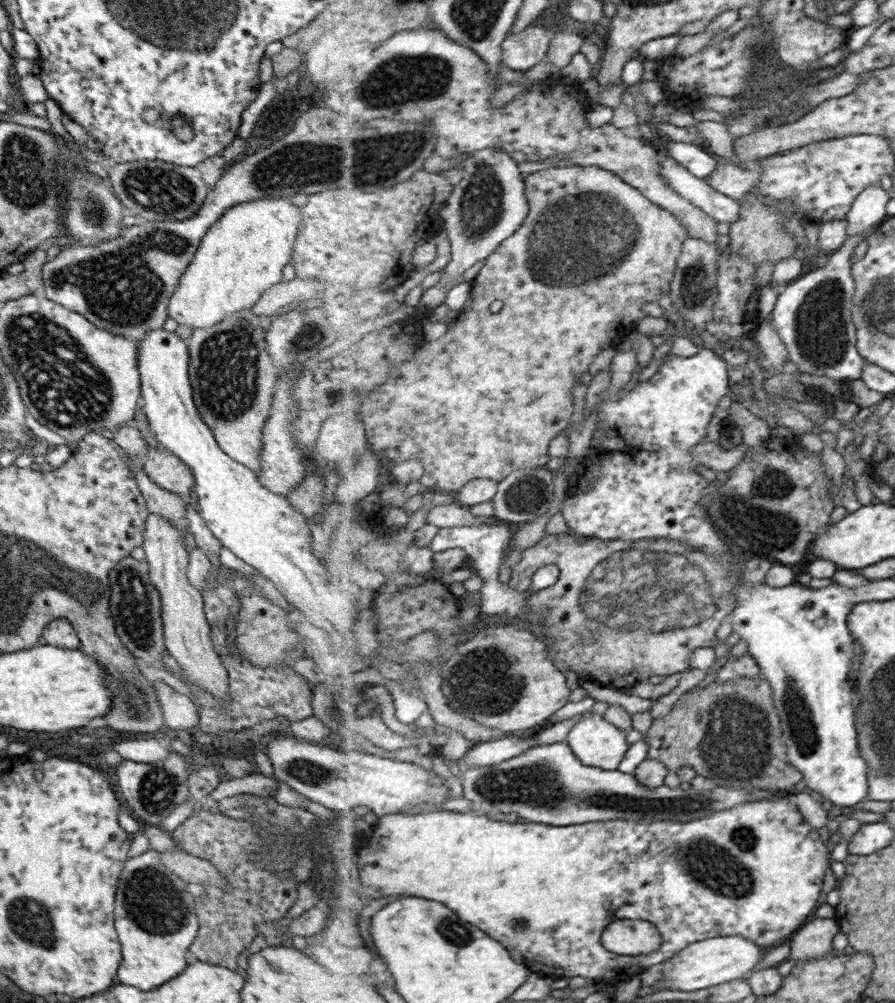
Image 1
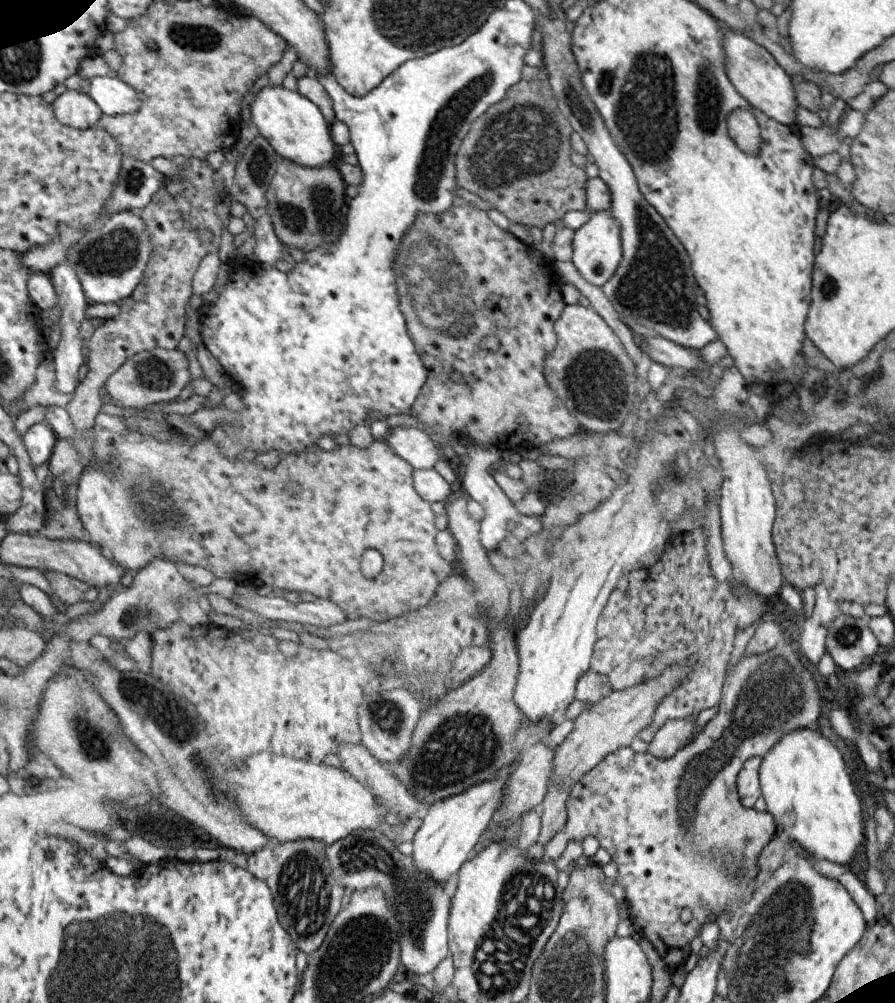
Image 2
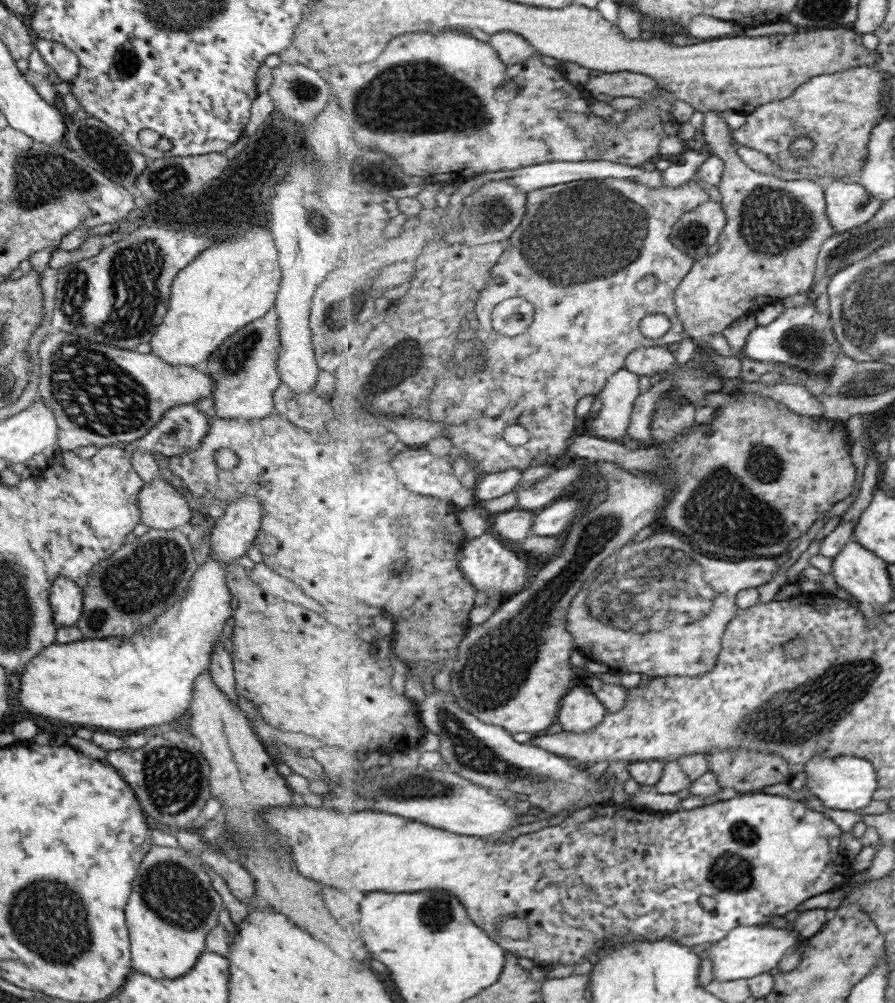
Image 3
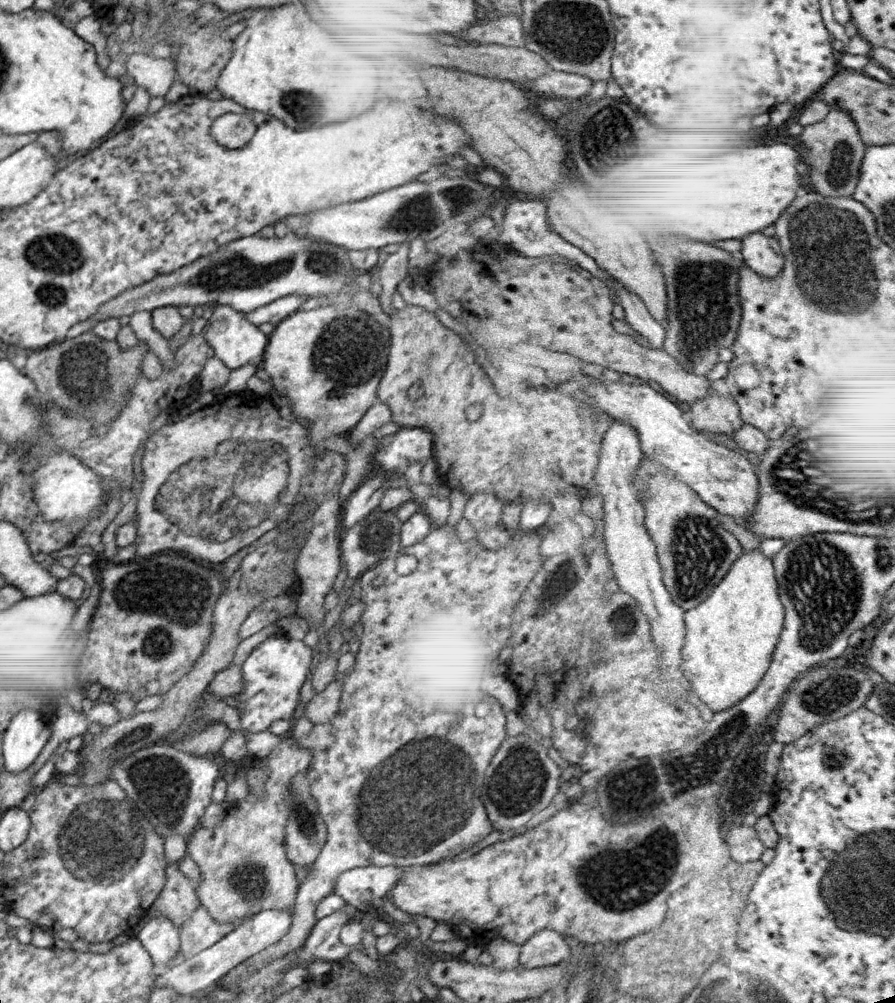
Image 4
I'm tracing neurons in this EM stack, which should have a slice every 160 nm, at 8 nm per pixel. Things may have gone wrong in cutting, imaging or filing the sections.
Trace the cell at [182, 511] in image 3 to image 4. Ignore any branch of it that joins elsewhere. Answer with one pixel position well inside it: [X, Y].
[713, 412]

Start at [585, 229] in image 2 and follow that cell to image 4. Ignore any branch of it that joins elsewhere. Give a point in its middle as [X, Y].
[235, 343]

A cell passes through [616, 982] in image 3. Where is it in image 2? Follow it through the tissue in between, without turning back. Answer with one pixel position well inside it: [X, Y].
[850, 0]

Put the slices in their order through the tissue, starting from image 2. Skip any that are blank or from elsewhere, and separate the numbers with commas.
2, 1, 4, 3

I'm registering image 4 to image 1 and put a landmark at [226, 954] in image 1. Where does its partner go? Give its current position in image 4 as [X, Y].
[492, 0]

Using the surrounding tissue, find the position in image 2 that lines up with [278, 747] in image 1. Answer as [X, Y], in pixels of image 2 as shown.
[743, 539]

